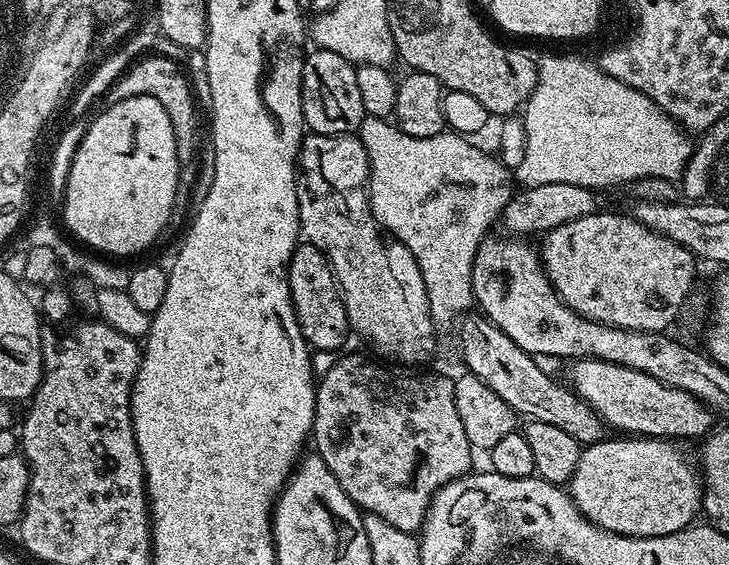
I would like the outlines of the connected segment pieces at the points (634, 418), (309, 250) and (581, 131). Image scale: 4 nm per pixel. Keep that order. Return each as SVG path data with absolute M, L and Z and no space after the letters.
M578 360L571 365L571 387L576 395L591 406L606 423L609 429L633 437L654 436L657 438L680 438L676 436L700 436L704 438L713 431L713 409L703 404L694 394L678 390L669 384L642 374L630 366L618 366L614 362L601 360Z
M301 243L292 251L292 260L288 264L288 285L290 286L290 298L296 311L296 317L300 323L300 329L304 335L304 341L309 349L317 352L335 353L350 337L348 319L346 318L346 306L340 297L340 287L336 285L336 275L332 272L330 262L322 250L318 250L313 244Z
M564 54L539 59L535 89L525 104L522 121L526 148L522 164L514 169L514 178L525 187L557 182L601 190L618 182L630 184L648 177L676 182L684 175L694 147L685 129L670 119L652 99L606 74L595 61L580 56Z

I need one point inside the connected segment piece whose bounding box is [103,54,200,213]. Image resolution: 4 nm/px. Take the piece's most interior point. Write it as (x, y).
(153, 75)

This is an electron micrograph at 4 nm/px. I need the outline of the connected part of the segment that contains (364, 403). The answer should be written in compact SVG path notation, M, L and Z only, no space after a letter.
M344 356L341 360L339 357L332 367L319 377L316 386L316 413L312 423L311 439L314 444L316 440L315 455L320 456L322 462L326 462L326 466L330 466L330 474L334 474L334 478L338 478L338 486L342 486L342 490L346 490L346 494L356 503L357 508L378 518L386 518L386 522L390 522L390 526L398 526L398 530L416 534L424 527L424 519L428 517L428 507L432 505L432 498L438 489L444 484L449 484L451 480L459 480L469 475L470 469L473 467L471 464L474 449L466 438L466 430L462 430L462 418L458 415L458 406L454 402L456 382L451 375L448 377L443 376L440 372L420 370L417 371L420 373L415 376L412 373L415 371L396 370L400 372L391 372L390 369L383 368L383 366L388 366L380 364L371 364L364 356Z

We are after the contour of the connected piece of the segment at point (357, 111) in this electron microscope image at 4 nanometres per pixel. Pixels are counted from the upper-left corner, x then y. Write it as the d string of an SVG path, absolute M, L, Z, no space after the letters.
M325 48L309 51L302 70L302 110L309 133L347 136L355 133L366 115L362 106L362 90L358 90L356 68L346 58Z

